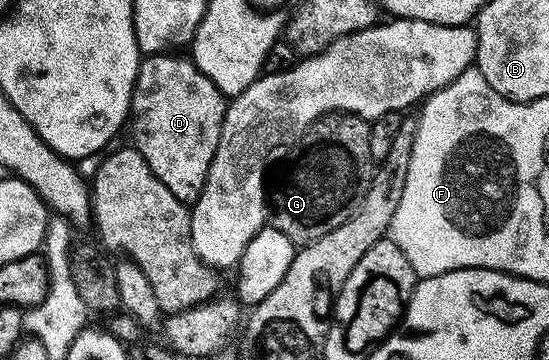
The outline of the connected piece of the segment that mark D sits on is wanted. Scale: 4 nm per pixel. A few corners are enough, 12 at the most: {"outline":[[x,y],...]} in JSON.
{"outline":[[191,58],[141,59],[131,143],[191,206],[226,97]]}

